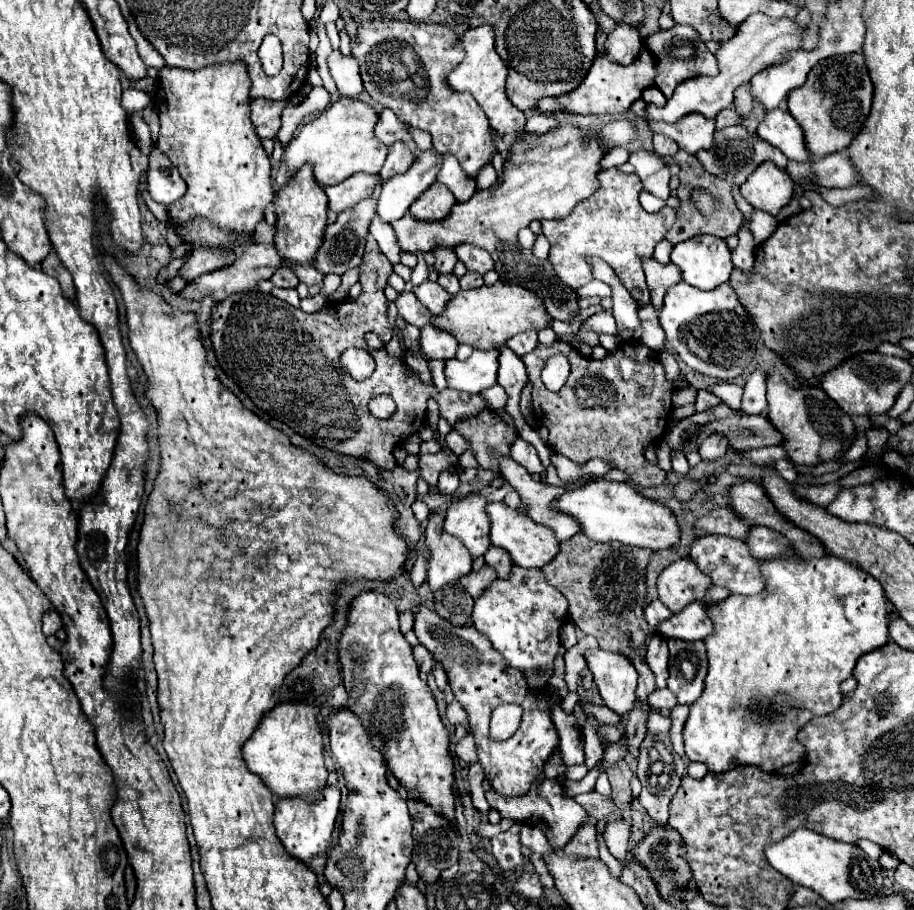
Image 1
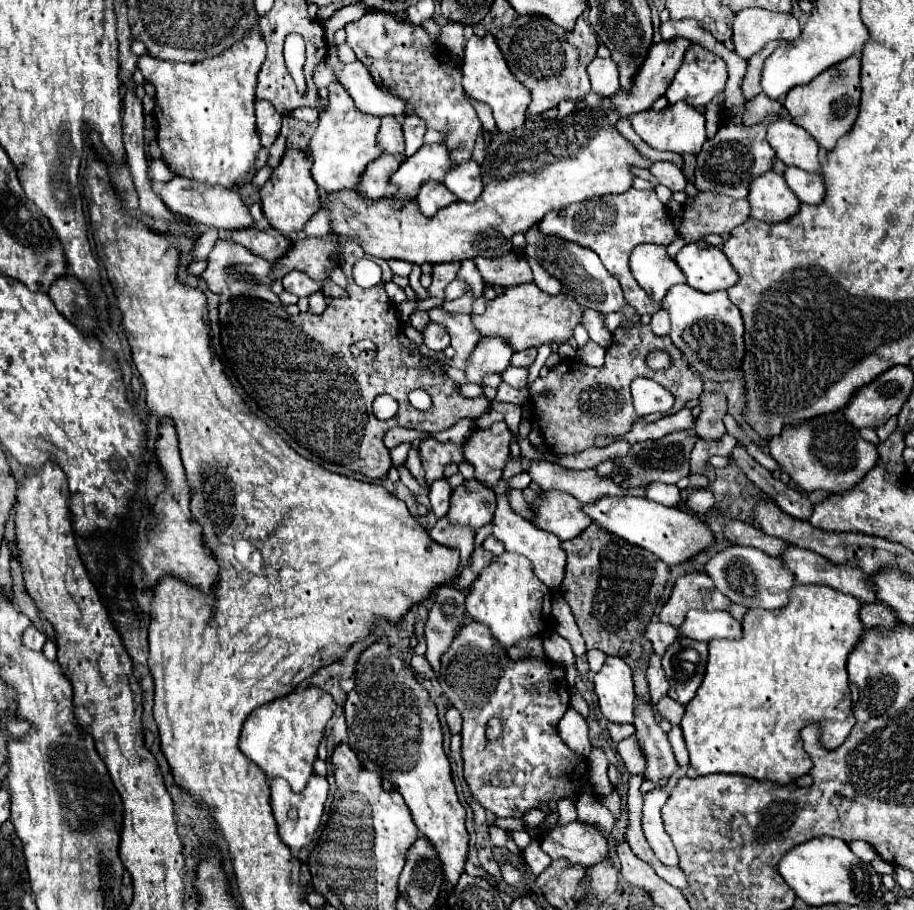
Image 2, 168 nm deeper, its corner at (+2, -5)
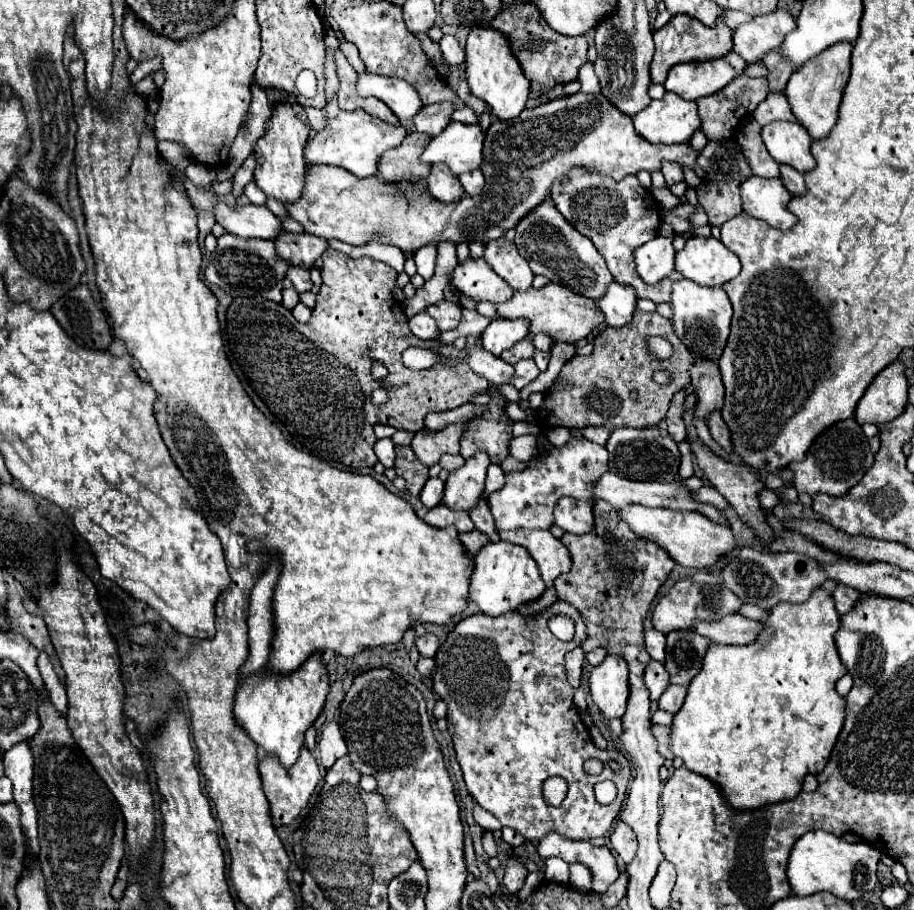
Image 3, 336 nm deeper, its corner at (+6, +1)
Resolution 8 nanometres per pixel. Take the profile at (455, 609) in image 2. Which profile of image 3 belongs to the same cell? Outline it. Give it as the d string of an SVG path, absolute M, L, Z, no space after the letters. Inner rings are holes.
M426 633L426 635L422 635L422 637L416 639L416 647L418 647L420 655L424 655L424 657L434 657L434 653L436 653L438 647L440 647L440 641L438 641L438 637L436 637L434 633Z

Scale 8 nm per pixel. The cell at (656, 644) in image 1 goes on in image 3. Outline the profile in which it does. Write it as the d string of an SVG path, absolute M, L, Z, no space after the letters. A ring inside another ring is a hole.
M650 661L646 665L646 673L644 673L644 683L650 689L650 699L658 701L660 695L666 691L666 687L670 685L668 681L668 673L664 669L664 665L660 661Z

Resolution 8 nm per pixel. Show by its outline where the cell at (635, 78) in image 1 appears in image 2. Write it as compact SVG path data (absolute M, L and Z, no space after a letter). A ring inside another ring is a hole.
M682 37L672 39L672 41L660 41L660 43L652 45L650 51L648 51L646 61L644 61L644 65L642 65L642 69L638 71L638 75L636 75L636 79L634 79L632 91L626 93L626 95L618 91L618 93L614 93L614 95L610 97L610 103L612 103L614 111L618 111L620 115L626 117L626 115L632 115L632 113L650 109L652 103L666 93L670 81L674 79L674 73L676 73L678 67L682 65L682 57L684 57L684 53L686 53L688 47L690 47L690 41L688 41L688 39L682 39Z

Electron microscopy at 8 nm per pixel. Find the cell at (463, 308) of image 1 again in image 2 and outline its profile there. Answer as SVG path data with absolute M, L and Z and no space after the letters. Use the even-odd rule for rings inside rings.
M528 283L506 289L504 295L486 305L482 315L472 315L472 323L482 337L502 337L514 347L514 351L522 351L544 343L568 343L574 327L582 321L582 313L584 309L570 295L548 295L534 283Z

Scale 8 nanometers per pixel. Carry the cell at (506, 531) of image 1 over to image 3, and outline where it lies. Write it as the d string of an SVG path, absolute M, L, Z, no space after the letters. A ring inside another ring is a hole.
M514 529L514 531L500 531L502 541L510 541L516 545L522 545L528 549L532 559L536 561L542 581L546 587L554 587L554 579L560 573L566 573L570 569L570 553L562 545L560 539L556 539L546 529Z

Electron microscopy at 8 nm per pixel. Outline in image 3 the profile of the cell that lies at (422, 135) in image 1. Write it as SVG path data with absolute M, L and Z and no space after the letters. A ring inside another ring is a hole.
M465 106L464 108L460 109L460 110L456 110L452 114L452 116L450 118L450 122L454 122L454 121L470 125L470 124L477 123L478 122L478 117L474 113L474 111L472 111L472 109Z

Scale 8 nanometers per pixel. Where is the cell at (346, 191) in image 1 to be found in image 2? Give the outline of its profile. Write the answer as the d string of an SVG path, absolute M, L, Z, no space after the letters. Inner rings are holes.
M380 155L376 161L372 161L366 169L366 173L362 175L360 183L356 185L360 189L360 193L372 201L384 199L394 195L394 189L390 189L390 177L392 173L398 169L398 165L402 165L404 157L390 157Z

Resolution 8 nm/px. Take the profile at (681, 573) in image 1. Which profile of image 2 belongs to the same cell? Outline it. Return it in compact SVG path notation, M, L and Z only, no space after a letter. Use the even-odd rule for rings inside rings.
M686 573L676 581L668 603L660 611L660 621L680 627L690 609L728 611L730 605L730 599L716 589L706 573Z

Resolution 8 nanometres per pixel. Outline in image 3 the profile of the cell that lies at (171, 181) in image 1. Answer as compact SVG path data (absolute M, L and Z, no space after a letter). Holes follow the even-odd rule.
M222 201L214 203L214 219L228 233L250 239L274 239L282 233L282 223L268 207L256 205L226 205Z

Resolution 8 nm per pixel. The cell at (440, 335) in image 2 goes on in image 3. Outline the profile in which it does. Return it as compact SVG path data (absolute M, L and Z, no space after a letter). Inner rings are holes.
M442 301L442 303L430 305L426 311L434 317L440 331L456 329L460 323L460 317L462 317L462 307L452 301Z

